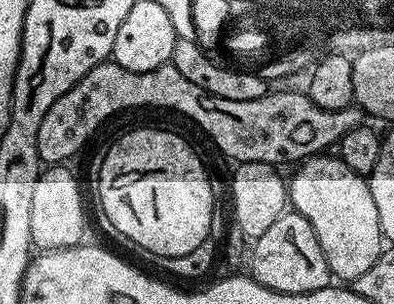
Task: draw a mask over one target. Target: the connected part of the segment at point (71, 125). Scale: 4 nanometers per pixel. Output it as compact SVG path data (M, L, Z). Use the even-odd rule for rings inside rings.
M108 60L99 66L94 66L49 112L45 112L45 120L41 120L41 128L37 132L37 148L39 160L43 164L63 164L71 158L87 142L87 137L106 120L110 114L118 110L127 110L130 106L164 106L167 110L176 110L187 118L192 118L209 137L215 141L215 146L223 154L235 158L240 162L264 162L270 166L278 167L279 162L302 163L304 160L319 156L324 153L326 146L334 147L353 128L357 128L364 121L365 115L362 110L354 105L346 106L340 110L326 110L307 97L306 93L295 90L279 90L268 92L257 100L225 100L206 90L202 90L197 84L185 80L174 64L168 64L150 70L149 72L129 72L121 68L114 60Z

